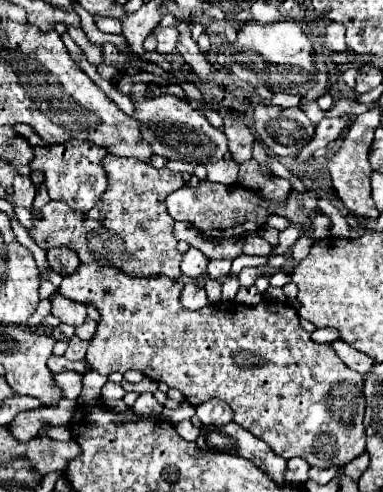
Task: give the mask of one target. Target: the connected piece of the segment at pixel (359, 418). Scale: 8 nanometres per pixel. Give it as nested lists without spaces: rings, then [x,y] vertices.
[[[79,264],[79,268],[65,276],[59,286],[59,292],[65,298],[93,304],[101,316],[87,348],[89,366],[99,374],[123,374],[135,368],[147,378],[179,390],[193,406],[211,398],[221,398],[233,408],[233,422],[267,442],[275,454],[287,460],[299,456],[317,468],[343,468],[365,452],[365,376],[349,370],[331,344],[313,342],[309,332],[301,328],[299,314],[289,302],[263,300],[257,306],[219,302],[201,310],[187,310],[179,300],[181,290],[181,282],[165,276],[133,278],[117,268],[101,264]]]

